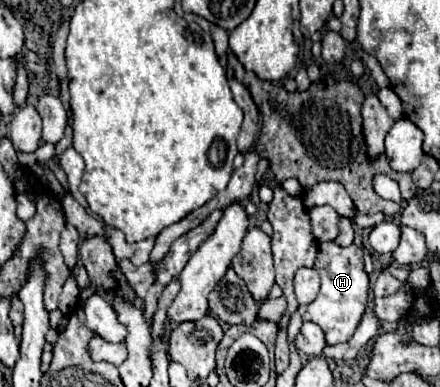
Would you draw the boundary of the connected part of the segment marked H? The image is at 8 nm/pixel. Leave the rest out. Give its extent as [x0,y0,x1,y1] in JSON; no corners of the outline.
[300,242,370,344]

